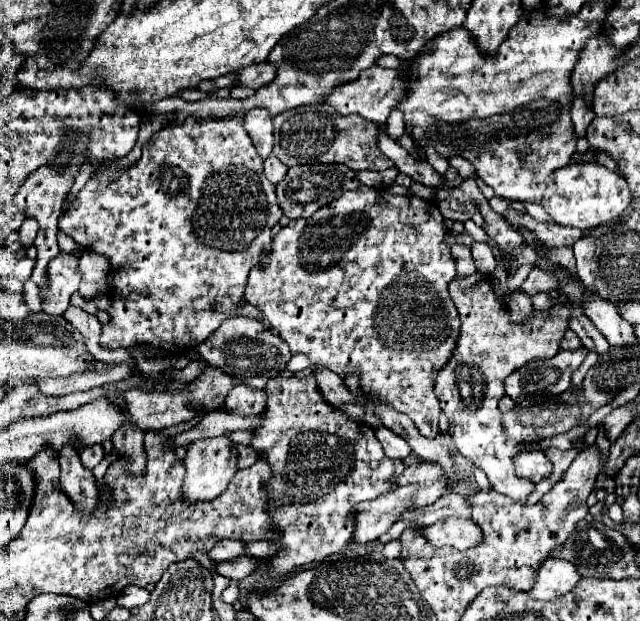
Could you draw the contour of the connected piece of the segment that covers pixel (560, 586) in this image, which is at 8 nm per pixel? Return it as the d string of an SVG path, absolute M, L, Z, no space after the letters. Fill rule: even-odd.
M547 558L539 568L535 586L529 590L529 594L535 600L555 600L557 596L563 596L575 588L579 578L581 576L571 562L561 558Z

